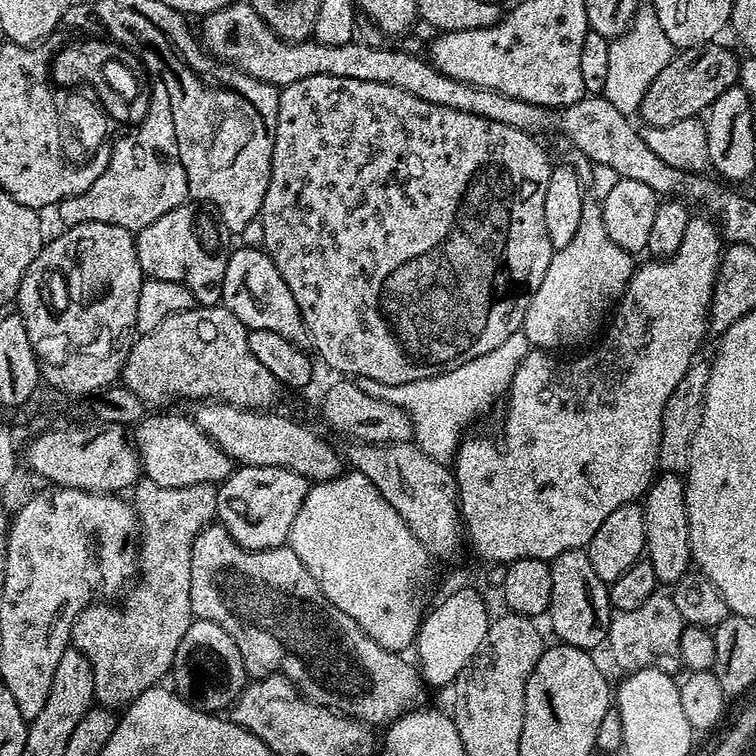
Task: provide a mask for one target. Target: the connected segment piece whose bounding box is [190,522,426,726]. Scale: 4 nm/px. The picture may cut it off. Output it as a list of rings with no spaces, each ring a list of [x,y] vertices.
[[[212,522],[194,539],[190,561],[193,617],[218,622],[218,626],[234,638],[234,646],[238,646],[238,654],[242,654],[249,677],[282,675],[306,699],[369,726],[390,725],[398,717],[421,707],[426,685],[419,667],[413,661],[411,664],[403,660],[401,653],[378,646],[350,614],[342,614],[342,610],[322,594],[318,582],[314,582],[314,574],[302,566],[302,558],[298,558],[290,546],[248,552],[230,538],[222,525]]]

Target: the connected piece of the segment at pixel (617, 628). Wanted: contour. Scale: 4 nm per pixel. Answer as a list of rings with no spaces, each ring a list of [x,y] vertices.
[[[658,590],[653,596],[646,598],[646,602],[642,602],[642,606],[638,606],[638,610],[613,611],[608,627],[606,648],[612,651],[613,662],[618,667],[624,668],[625,673],[637,672],[643,668],[663,668],[665,672],[672,674],[675,673],[675,668],[681,667],[680,643],[685,627],[682,614],[678,614],[678,606],[674,606],[671,595],[664,593],[663,596],[663,591]]]

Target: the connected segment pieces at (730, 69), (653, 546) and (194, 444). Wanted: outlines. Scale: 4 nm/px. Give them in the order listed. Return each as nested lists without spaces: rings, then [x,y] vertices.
[[[720,42],[702,44],[698,48],[685,48],[679,54],[673,55],[672,60],[662,69],[662,74],[650,82],[650,90],[642,98],[642,106],[638,113],[639,119],[645,120],[649,128],[668,128],[671,124],[680,123],[683,119],[699,117],[722,94],[722,90],[737,87],[740,79],[741,57],[736,57],[728,48],[723,48]]]
[[[674,472],[657,475],[644,493],[642,503],[646,522],[646,558],[650,566],[654,566],[654,574],[661,585],[677,584],[690,571],[693,563],[684,480]]]
[[[148,414],[134,428],[136,452],[140,455],[140,466],[147,479],[164,487],[192,487],[199,483],[219,485],[234,471],[234,461],[209,438],[196,424],[184,416],[164,416],[168,414]]]

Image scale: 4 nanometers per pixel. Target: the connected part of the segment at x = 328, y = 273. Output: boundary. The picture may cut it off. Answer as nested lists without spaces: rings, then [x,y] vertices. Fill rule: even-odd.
[[[315,76],[302,78],[302,82],[287,84],[279,89],[280,101],[276,114],[276,133],[274,134],[274,150],[272,151],[272,169],[270,170],[270,186],[266,186],[266,198],[262,202],[259,219],[262,222],[264,235],[263,251],[278,266],[278,274],[282,274],[282,282],[290,286],[290,294],[294,294],[294,302],[298,302],[298,310],[302,314],[302,322],[307,339],[312,339],[316,347],[315,355],[325,360],[334,371],[348,378],[359,378],[361,381],[373,380],[379,384],[405,384],[422,378],[434,378],[470,362],[474,358],[482,358],[482,354],[490,354],[497,346],[502,346],[510,334],[521,331],[526,318],[526,310],[530,306],[530,298],[534,298],[534,290],[542,286],[542,278],[546,278],[546,266],[550,266],[553,246],[550,234],[546,234],[546,186],[550,186],[550,174],[553,161],[548,161],[544,148],[537,137],[530,132],[514,130],[514,126],[502,126],[502,122],[490,122],[490,118],[478,118],[478,114],[466,114],[462,110],[450,110],[450,106],[434,106],[434,102],[422,102],[422,98],[414,98],[414,94],[406,94],[406,90],[398,90],[398,86],[386,86],[386,82],[358,82],[358,78],[334,78],[333,76]]]

